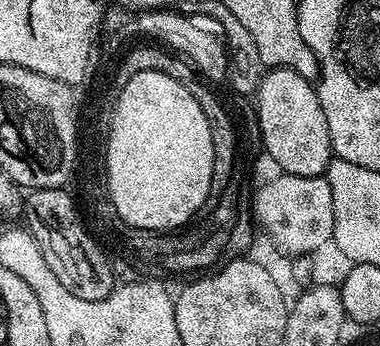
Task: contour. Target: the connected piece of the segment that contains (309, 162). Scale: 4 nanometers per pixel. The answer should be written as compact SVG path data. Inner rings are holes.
M269 69L256 86L255 114L261 128L264 152L282 174L320 177L333 157L327 119L317 98L317 90L303 75L290 69Z

